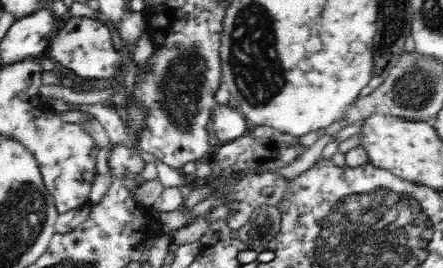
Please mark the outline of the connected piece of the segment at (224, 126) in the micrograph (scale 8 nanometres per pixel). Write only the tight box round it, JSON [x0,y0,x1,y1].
[213,104,249,144]

